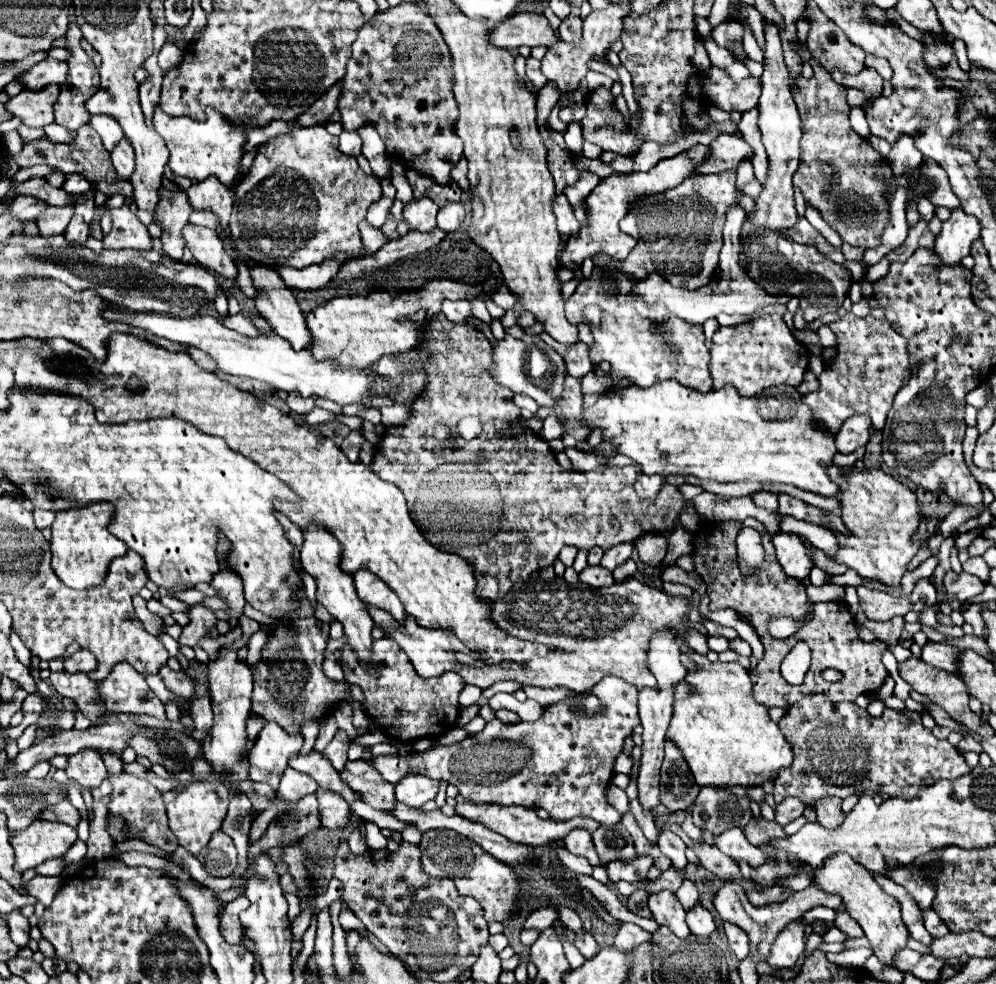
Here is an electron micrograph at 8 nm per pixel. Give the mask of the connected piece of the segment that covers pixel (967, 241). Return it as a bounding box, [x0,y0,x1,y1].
[933,208,979,266]

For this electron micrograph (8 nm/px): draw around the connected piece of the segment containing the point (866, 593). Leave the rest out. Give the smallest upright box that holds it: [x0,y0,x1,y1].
[857,586,903,620]

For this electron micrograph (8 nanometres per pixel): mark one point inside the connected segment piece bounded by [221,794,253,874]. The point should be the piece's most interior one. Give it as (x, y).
(236, 824)

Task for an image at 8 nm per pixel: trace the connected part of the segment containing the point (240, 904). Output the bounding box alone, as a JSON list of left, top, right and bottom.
[219,896,247,944]

